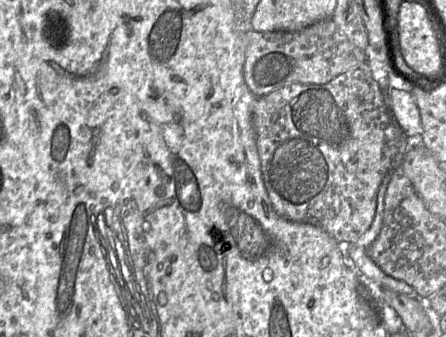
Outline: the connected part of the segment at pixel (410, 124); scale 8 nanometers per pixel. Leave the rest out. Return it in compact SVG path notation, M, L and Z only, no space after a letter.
M393 87L390 90L391 114L409 141L421 140L420 112L411 92Z

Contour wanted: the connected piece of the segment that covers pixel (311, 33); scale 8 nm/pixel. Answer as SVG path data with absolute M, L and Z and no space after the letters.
M332 18L299 31L245 31L244 81L255 97L294 84L326 84L350 69L368 68L366 50L355 46Z

